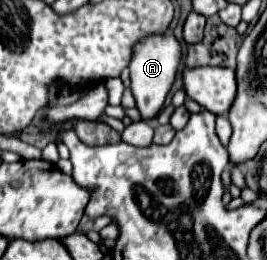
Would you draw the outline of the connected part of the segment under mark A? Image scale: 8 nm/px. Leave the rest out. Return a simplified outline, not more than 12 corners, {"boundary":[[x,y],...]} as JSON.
{"boundary":[[171,32],[135,46],[131,90],[143,120],[173,86],[181,46]]}

